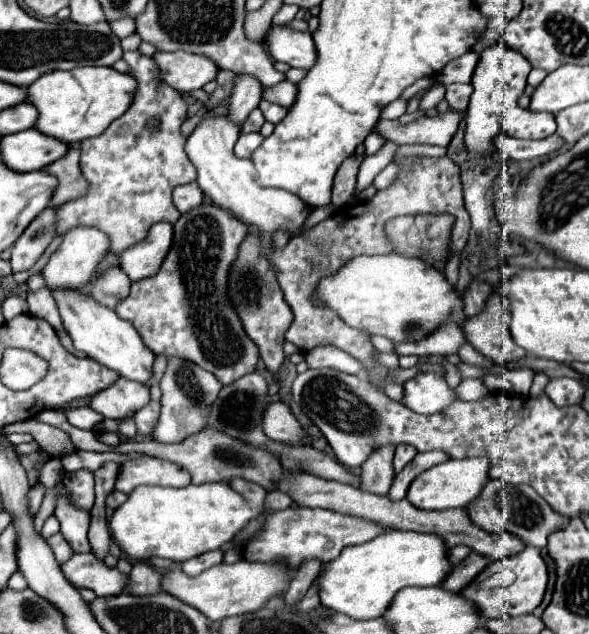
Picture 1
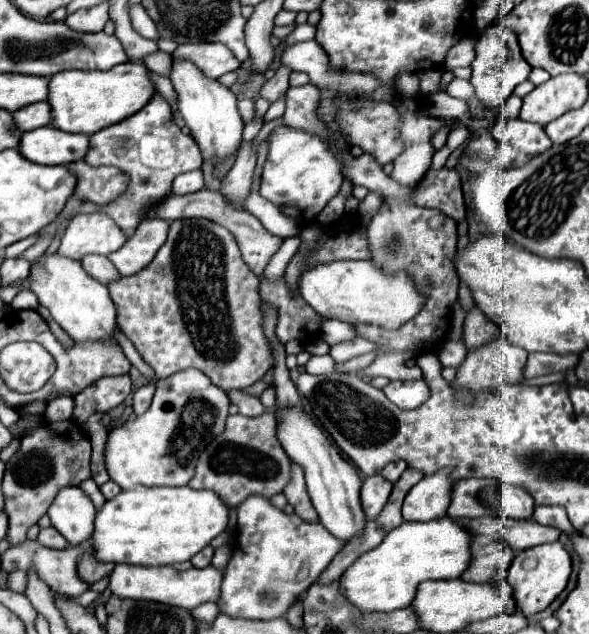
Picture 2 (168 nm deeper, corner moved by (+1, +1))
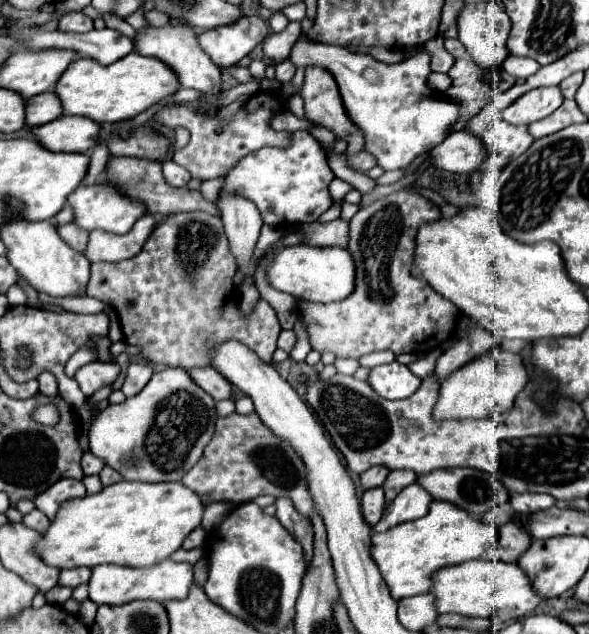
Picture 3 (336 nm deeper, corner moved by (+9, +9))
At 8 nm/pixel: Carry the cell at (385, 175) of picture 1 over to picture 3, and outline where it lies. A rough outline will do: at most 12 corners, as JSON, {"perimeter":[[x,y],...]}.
{"perimeter":[[300,37],[290,61],[334,75],[366,151],[404,169],[460,105],[430,91],[430,53],[386,65]]}

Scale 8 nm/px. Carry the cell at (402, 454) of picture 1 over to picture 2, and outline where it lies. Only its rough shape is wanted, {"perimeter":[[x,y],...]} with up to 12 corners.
{"perimeter":[[404,461],[388,463],[380,471],[384,479],[396,483],[406,469]]}

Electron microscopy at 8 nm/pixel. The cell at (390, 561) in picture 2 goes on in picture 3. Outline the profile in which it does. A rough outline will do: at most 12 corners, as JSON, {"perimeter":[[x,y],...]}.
{"perimeter":[[446,501],[374,533],[398,601],[434,571],[480,559],[496,527]]}

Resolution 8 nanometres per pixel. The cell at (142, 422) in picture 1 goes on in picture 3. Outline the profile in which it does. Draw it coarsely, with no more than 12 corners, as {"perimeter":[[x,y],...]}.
{"perimeter":[[144,361],[126,371],[122,393],[138,395],[150,381],[154,367]]}

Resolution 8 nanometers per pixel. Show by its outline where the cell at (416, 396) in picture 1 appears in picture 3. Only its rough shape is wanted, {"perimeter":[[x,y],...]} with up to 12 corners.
{"perimeter":[[398,361],[378,365],[368,383],[384,399],[410,397],[420,377]]}

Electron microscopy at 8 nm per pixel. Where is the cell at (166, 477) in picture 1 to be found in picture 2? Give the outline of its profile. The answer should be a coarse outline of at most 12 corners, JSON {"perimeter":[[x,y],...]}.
{"perimeter":[[202,371],[160,379],[108,433],[110,479],[188,485],[230,399]]}

